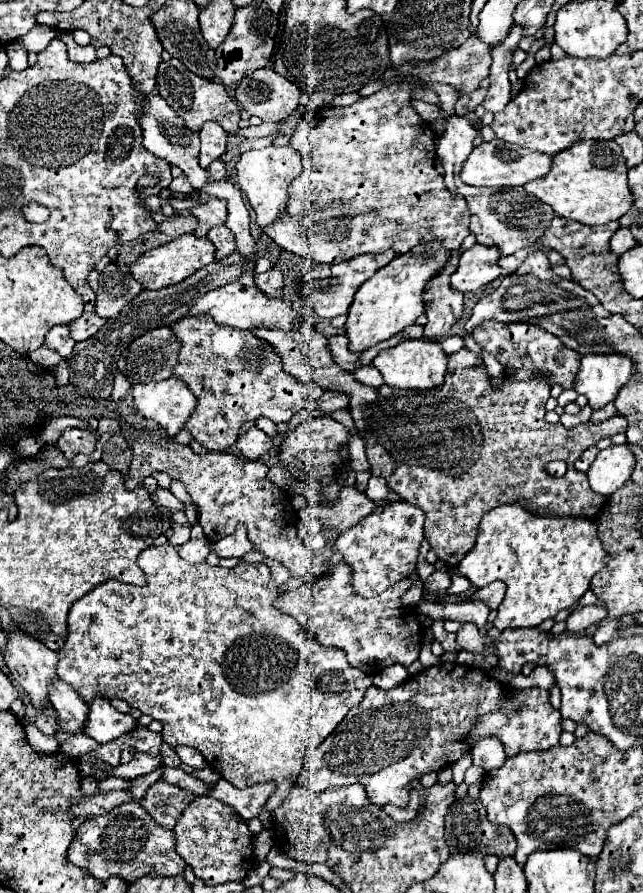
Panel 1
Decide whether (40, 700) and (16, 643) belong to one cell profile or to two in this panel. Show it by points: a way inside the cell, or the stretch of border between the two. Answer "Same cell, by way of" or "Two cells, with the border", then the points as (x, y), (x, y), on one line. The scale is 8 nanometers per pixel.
Same cell, by way of (32, 678)

